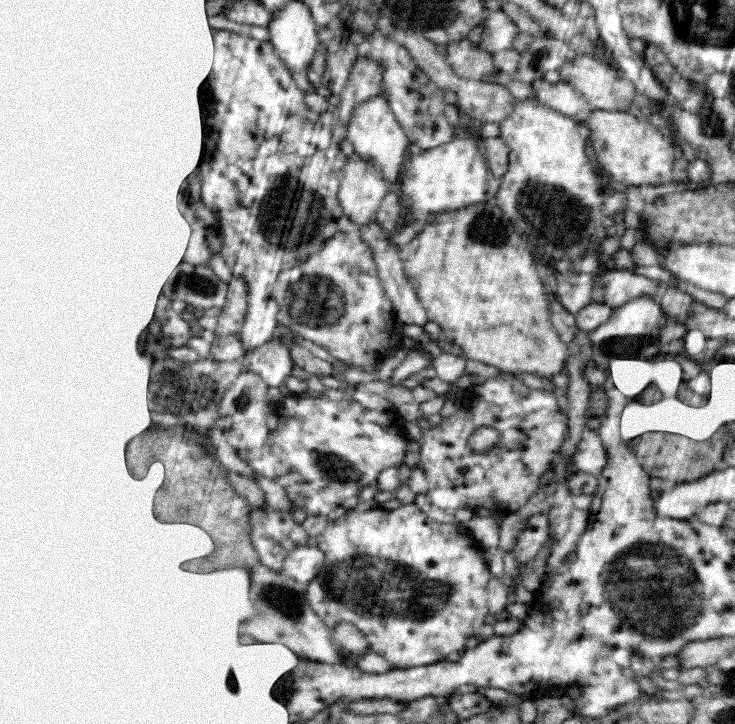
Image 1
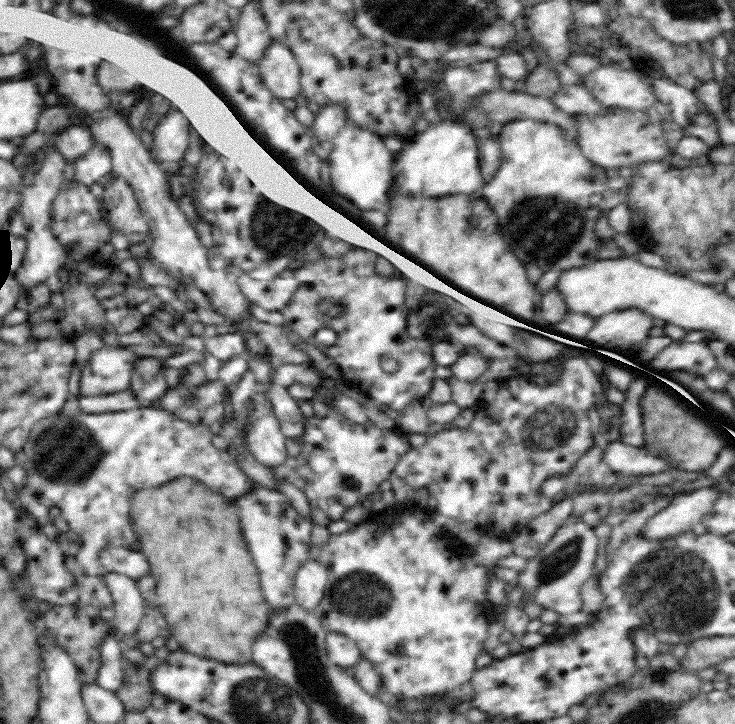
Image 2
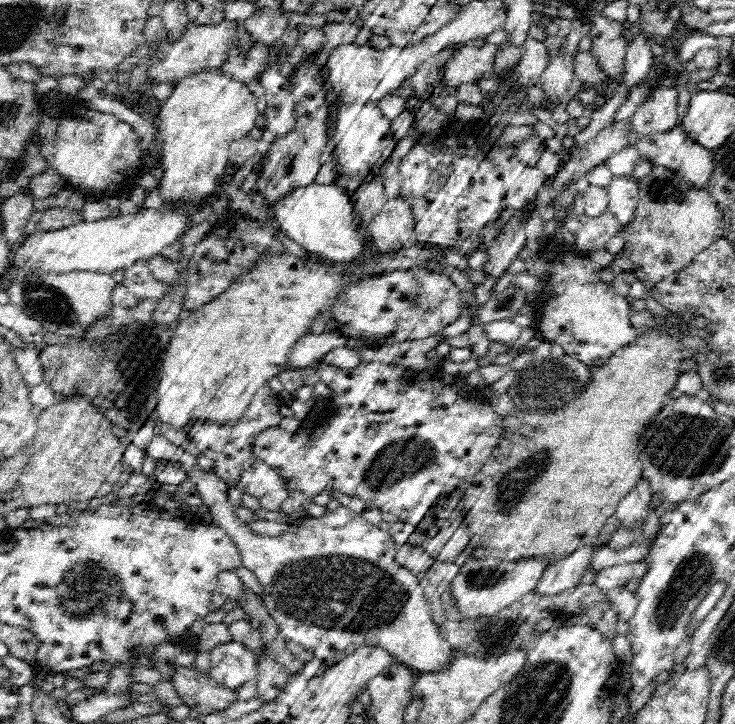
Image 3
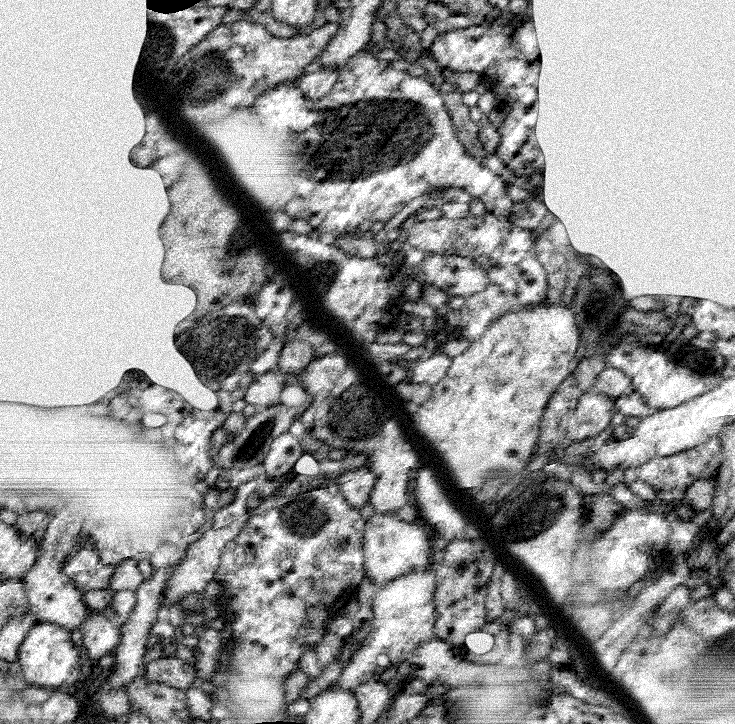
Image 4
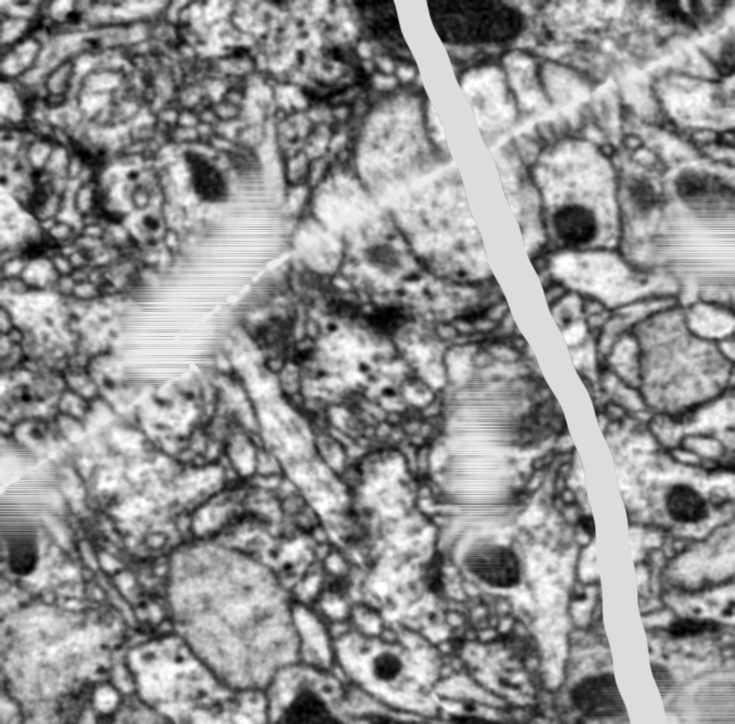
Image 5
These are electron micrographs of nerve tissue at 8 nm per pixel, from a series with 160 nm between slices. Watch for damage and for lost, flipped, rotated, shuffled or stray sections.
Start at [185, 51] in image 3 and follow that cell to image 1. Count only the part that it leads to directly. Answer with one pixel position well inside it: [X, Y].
[606, 89]

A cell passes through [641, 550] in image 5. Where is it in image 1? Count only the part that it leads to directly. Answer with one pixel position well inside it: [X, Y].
[680, 501]

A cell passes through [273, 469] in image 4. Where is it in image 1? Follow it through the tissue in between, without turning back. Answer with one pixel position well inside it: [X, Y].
[235, 311]

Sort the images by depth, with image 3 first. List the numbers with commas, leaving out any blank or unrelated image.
3, 4, 1, 2, 5

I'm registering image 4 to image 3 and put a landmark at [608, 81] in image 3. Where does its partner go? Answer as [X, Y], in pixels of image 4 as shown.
[157, 677]

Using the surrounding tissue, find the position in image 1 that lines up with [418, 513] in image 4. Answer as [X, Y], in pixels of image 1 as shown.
[391, 193]

